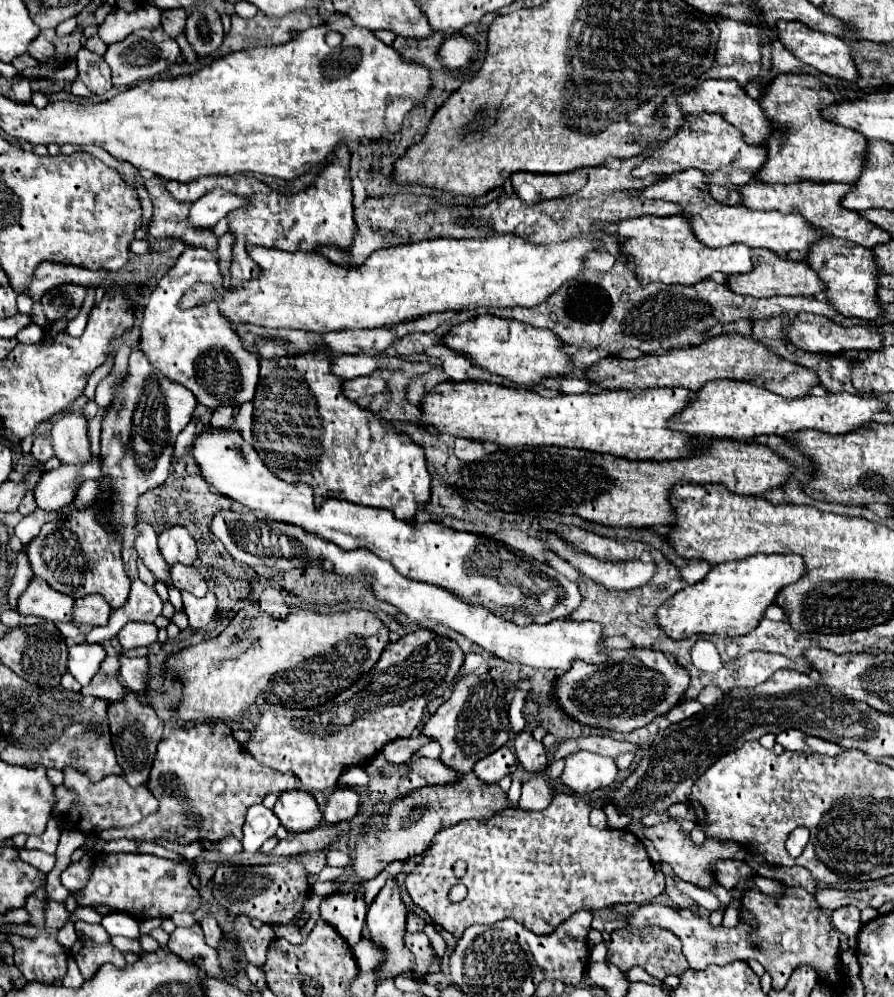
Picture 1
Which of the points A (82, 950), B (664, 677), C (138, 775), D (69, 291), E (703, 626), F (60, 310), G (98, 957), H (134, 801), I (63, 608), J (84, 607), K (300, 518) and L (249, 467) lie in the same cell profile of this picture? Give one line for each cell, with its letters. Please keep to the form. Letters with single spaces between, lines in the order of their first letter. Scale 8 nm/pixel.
A G
B
C
D F
E
H
I
J
K L

